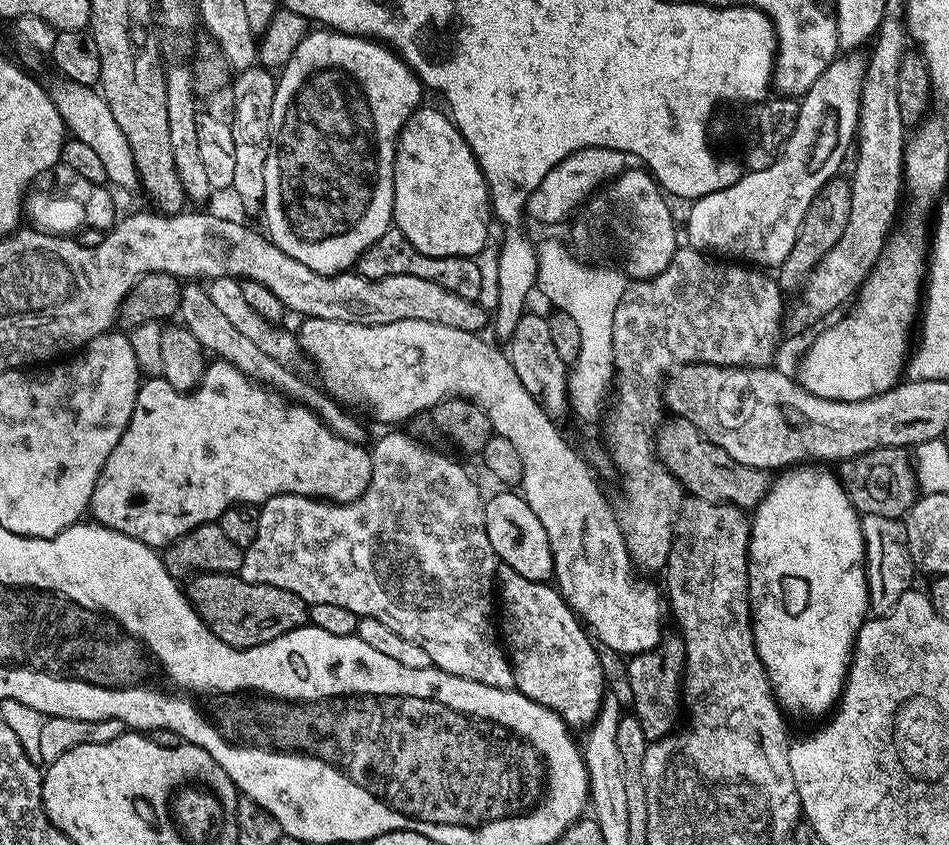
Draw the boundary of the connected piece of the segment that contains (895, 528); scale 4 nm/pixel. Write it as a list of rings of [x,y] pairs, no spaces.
[[[864,516],[860,525],[864,539],[864,569],[868,579],[868,606],[873,617],[885,616],[898,606],[898,598],[913,587],[914,565],[906,542],[906,526],[903,519],[881,516]]]

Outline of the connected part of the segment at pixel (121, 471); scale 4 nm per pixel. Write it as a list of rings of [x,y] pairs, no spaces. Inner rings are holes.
[[[219,358],[213,359],[205,367],[200,384],[191,392],[179,392],[163,378],[155,379],[145,379],[141,383],[138,398],[134,402],[134,414],[130,414],[130,422],[122,438],[118,438],[118,446],[110,450],[110,458],[106,458],[106,466],[102,466],[102,474],[98,474],[98,482],[94,486],[90,516],[95,523],[101,524],[106,530],[126,534],[128,539],[142,542],[153,550],[163,550],[178,538],[185,536],[190,530],[203,524],[219,521],[220,515],[231,504],[263,502],[282,494],[314,496],[322,500],[330,500],[334,504],[349,504],[368,488],[368,478],[372,470],[372,454],[365,445],[346,442],[346,438],[334,434],[305,404],[297,404],[295,400],[289,400],[273,388],[256,383],[230,362]]]

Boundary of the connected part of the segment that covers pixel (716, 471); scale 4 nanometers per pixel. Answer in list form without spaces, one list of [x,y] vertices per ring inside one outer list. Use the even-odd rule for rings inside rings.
[[[665,419],[656,430],[654,447],[662,466],[666,466],[666,470],[674,474],[674,478],[678,478],[689,497],[755,510],[768,493],[770,476],[765,469],[742,466],[742,462],[734,462],[734,458],[730,458],[730,454],[726,454],[722,446],[714,446],[714,442],[707,440],[689,420]]]

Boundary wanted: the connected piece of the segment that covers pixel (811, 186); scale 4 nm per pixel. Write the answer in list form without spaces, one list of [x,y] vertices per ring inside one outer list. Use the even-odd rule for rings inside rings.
[[[840,54],[822,70],[822,74],[810,90],[799,97],[798,126],[794,126],[794,134],[780,149],[776,160],[769,168],[760,168],[757,172],[745,171],[734,186],[726,186],[726,190],[718,190],[714,194],[706,194],[695,201],[688,212],[688,240],[691,247],[700,249],[705,254],[715,254],[720,258],[731,258],[736,262],[747,262],[752,266],[763,266],[775,269],[790,254],[790,246],[794,246],[794,238],[802,226],[802,218],[806,218],[806,210],[810,210],[810,202],[818,194],[827,180],[841,171],[840,163],[848,156],[848,147],[852,144],[852,136],[857,135],[860,126],[860,82],[864,79],[865,61],[856,54]]]

